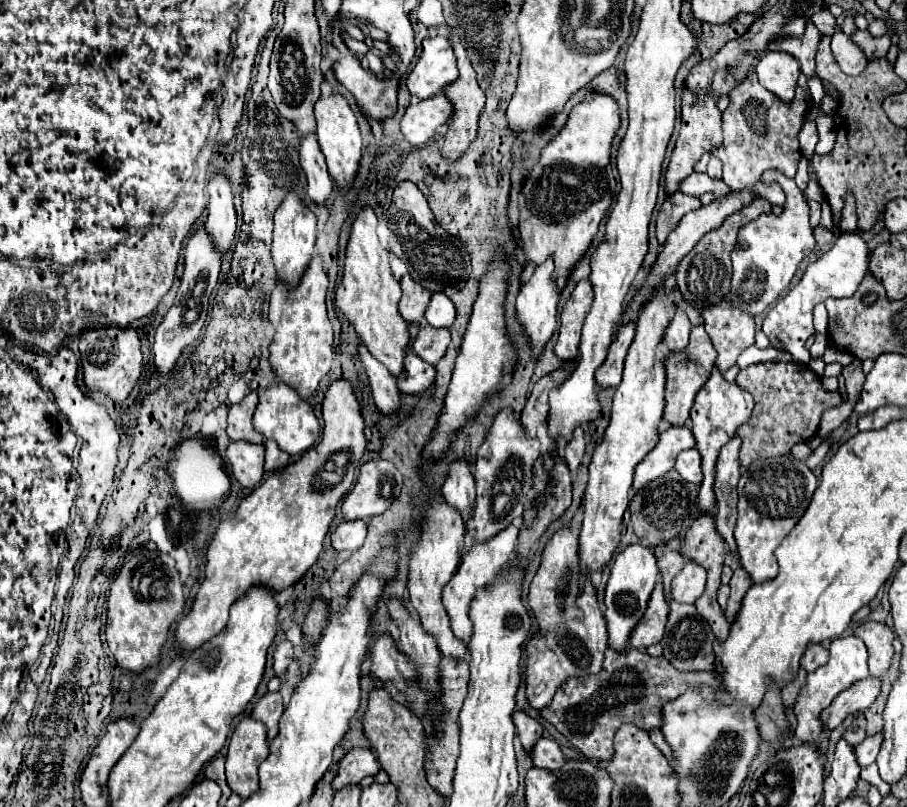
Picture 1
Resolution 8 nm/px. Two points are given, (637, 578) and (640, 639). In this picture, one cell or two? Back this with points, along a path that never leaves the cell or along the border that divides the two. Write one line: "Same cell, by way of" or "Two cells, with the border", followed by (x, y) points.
Two cells, with the border (628, 645), (630, 633), (644, 616), (650, 595), (656, 586), (657, 580), (660, 579)

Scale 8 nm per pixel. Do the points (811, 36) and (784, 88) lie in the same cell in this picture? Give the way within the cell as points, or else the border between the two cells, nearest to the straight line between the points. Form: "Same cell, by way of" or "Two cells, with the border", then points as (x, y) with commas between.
Two cells, with the border (767, 51), (784, 50), (786, 53), (793, 55), (793, 58), (796, 58), (799, 61), (801, 71)

